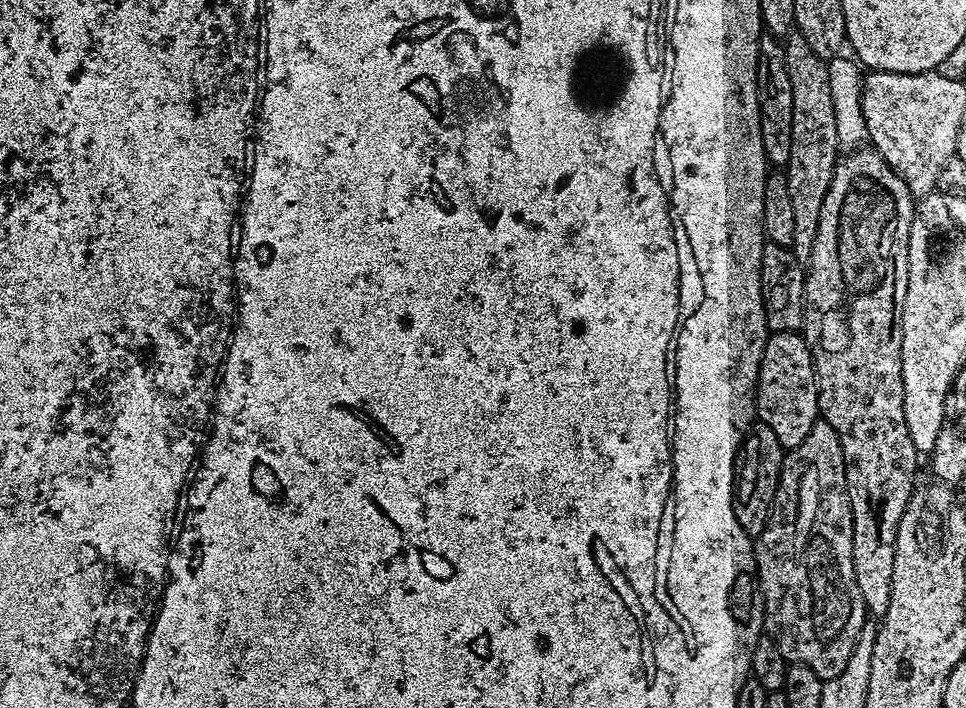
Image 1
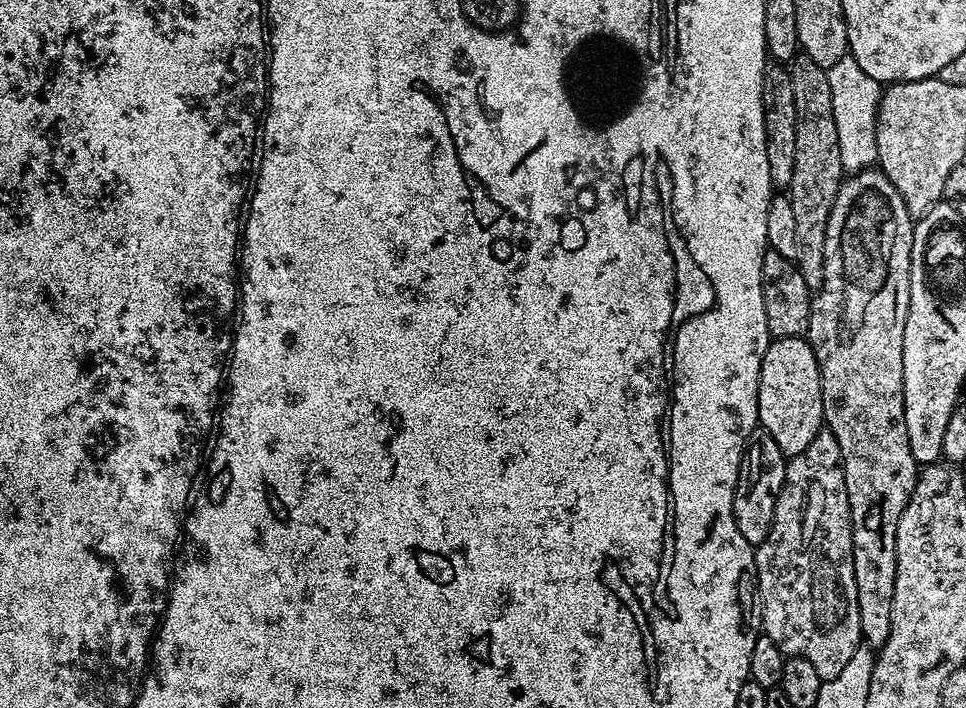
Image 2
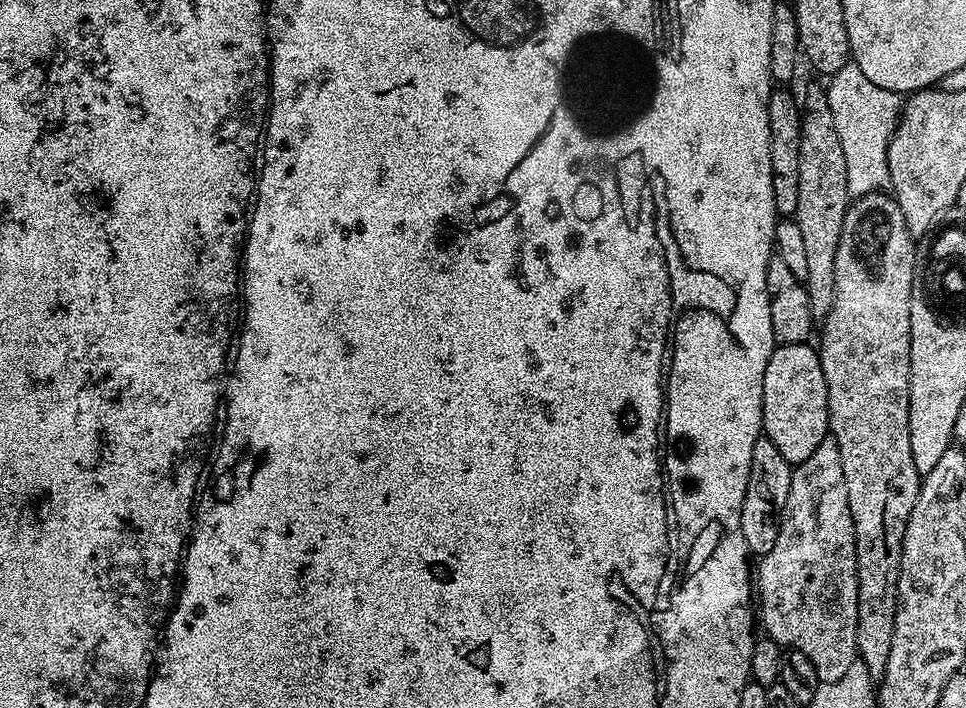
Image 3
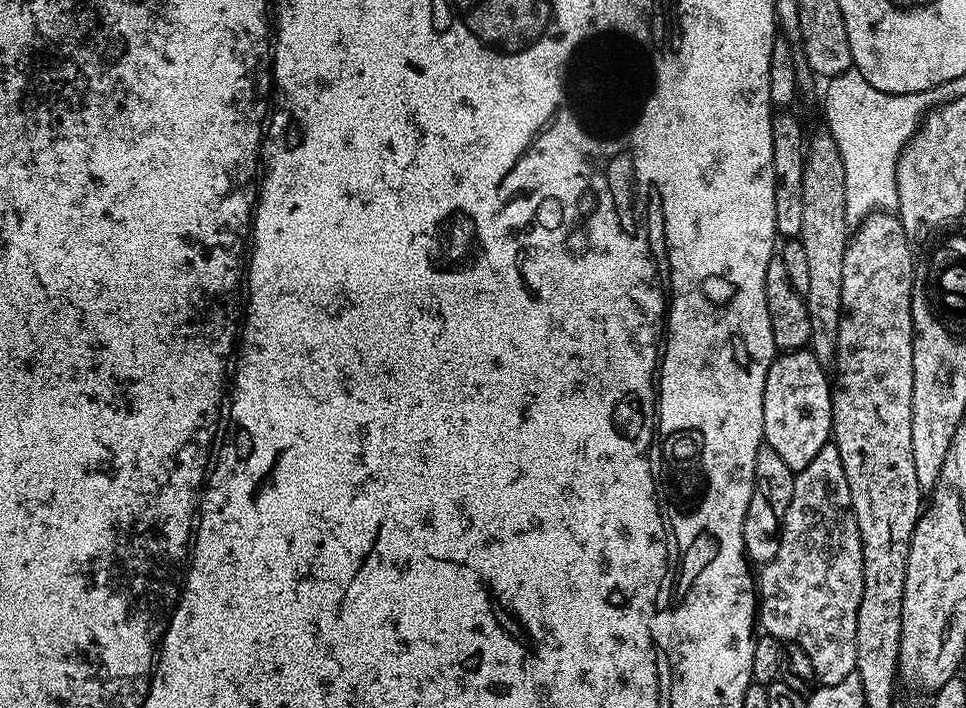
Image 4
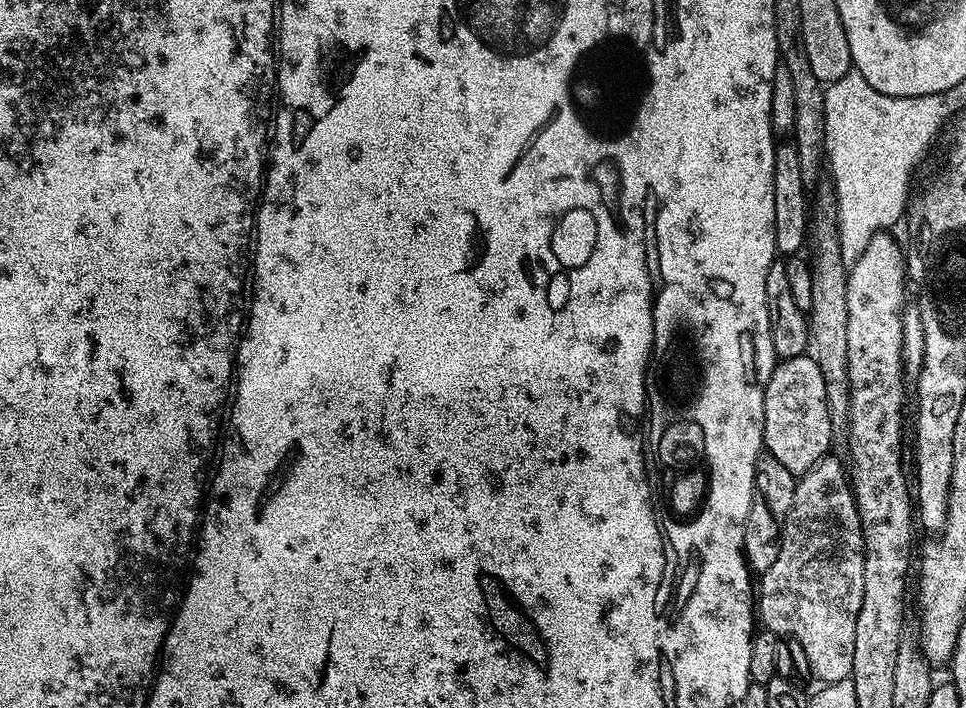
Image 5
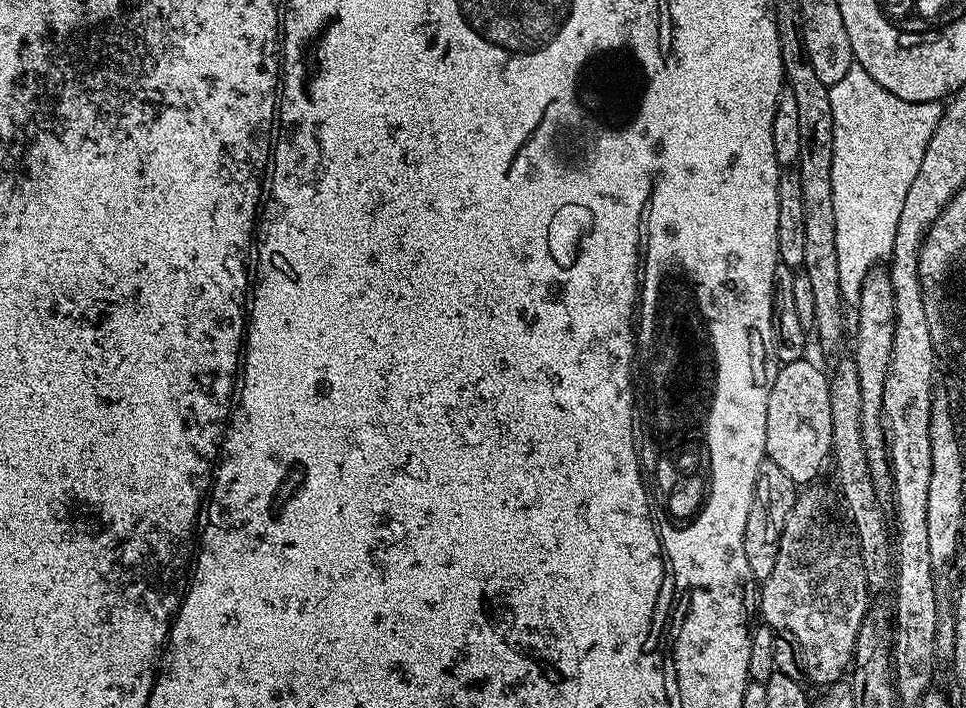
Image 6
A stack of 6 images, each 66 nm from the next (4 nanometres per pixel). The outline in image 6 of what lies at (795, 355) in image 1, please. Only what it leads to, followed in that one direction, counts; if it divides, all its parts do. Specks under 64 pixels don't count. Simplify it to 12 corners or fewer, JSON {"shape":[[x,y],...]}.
{"shape":[[780,364],[765,457],[808,486],[832,451],[828,376]]}

